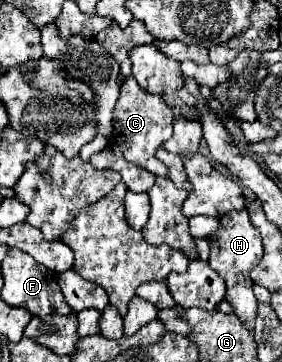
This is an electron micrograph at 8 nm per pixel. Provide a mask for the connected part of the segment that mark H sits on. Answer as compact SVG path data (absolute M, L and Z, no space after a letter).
M230 211L226 215L222 215L220 219L220 229L210 237L210 267L220 273L226 281L226 301L232 305L234 313L238 315L238 319L244 323L246 329L254 329L254 319L258 313L258 301L252 293L252 279L250 279L250 271L260 263L262 259L262 237L258 233L258 229L254 229L250 225L248 219L248 211Z

